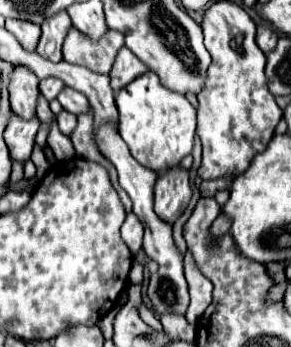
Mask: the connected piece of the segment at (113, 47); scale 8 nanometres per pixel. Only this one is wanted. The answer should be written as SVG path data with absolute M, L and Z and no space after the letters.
M71 29L63 41L63 59L67 63L83 65L95 73L109 73L117 51L123 47L123 35L109 29L101 41L91 43L85 35Z

